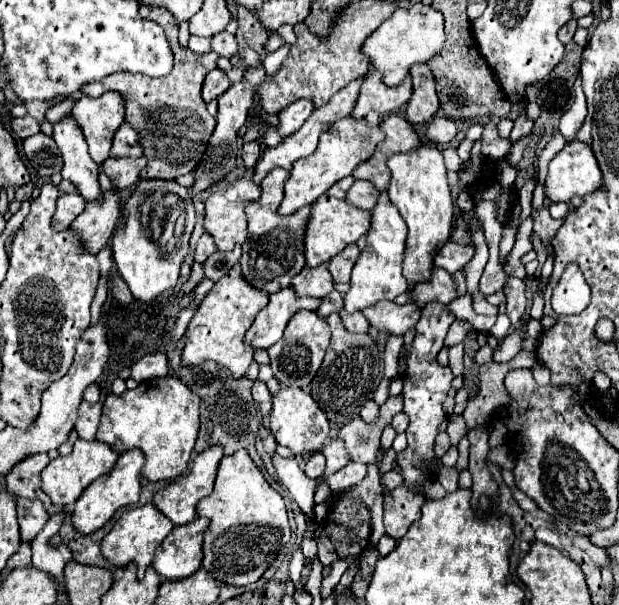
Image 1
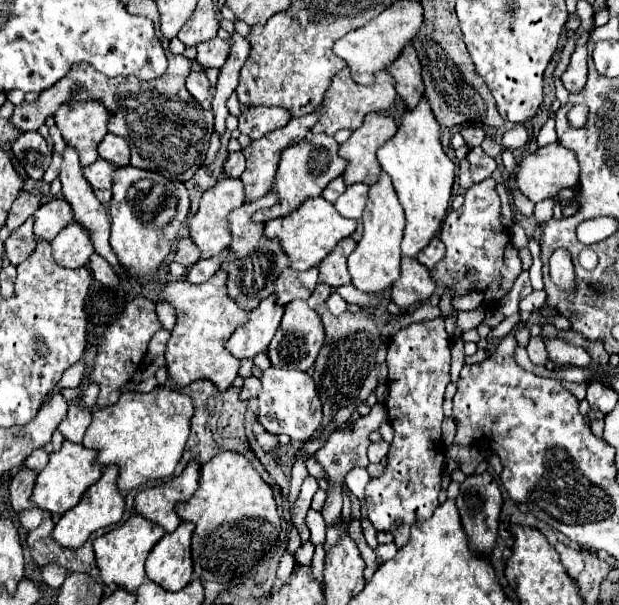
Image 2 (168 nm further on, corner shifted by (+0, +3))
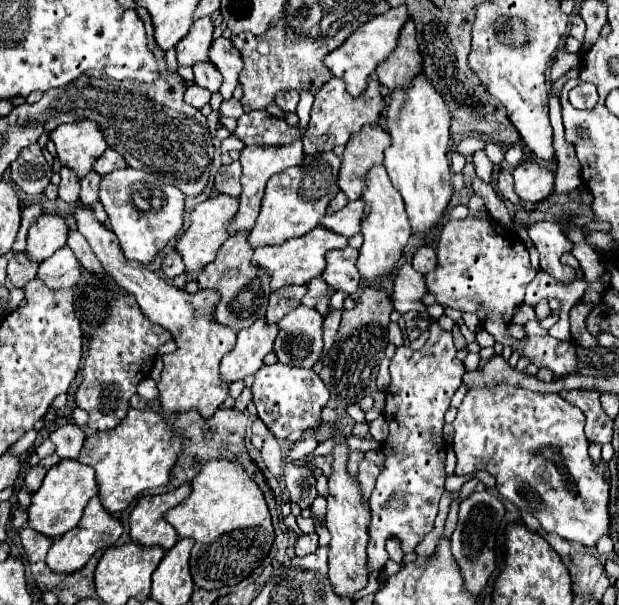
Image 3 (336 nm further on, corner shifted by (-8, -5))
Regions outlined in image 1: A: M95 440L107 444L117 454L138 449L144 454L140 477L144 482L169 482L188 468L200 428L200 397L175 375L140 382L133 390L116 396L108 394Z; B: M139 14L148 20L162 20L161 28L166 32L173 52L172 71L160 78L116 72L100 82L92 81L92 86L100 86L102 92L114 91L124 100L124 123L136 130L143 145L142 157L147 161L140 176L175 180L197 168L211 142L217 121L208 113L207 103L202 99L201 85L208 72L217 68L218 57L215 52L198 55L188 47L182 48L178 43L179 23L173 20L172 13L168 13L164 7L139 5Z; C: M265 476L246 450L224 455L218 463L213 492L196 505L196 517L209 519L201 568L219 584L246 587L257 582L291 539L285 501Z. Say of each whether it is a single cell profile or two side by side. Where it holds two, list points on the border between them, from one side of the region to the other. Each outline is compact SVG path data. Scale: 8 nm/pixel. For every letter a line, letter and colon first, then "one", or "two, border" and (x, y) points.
A: one
B: one
C: one

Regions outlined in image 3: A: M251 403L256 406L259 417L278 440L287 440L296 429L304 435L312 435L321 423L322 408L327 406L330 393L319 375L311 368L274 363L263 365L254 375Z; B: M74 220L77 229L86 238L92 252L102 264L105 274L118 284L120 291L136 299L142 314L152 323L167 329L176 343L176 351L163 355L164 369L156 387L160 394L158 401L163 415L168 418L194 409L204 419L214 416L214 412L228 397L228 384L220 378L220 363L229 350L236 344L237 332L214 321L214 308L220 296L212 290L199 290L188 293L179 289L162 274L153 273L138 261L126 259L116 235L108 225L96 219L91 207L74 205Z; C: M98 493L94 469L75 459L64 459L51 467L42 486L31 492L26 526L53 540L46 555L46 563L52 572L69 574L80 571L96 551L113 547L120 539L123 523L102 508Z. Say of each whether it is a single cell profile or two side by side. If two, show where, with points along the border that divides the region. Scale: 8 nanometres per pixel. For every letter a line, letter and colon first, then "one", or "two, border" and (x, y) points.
A: one
B: one
C: two, border (96, 496), (84, 506), (82, 515), (75, 527), (52, 539)

